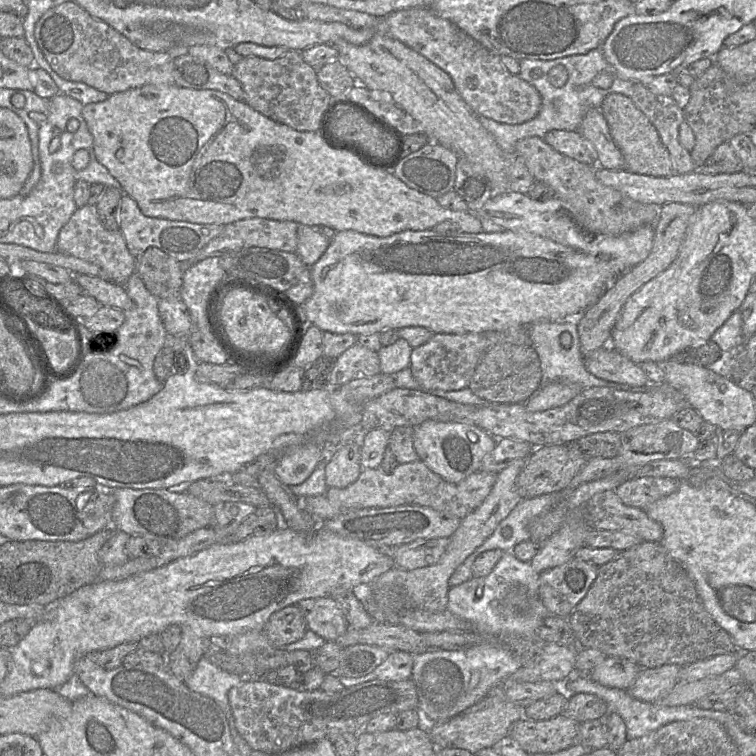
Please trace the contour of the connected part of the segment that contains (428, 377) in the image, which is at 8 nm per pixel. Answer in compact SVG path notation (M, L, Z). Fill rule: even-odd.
M487 331L460 335L445 333L434 334L428 342L414 348L410 356L409 368L414 379L420 385L420 390L424 392L430 390L452 391L467 388L482 357L495 345L502 343L501 335L505 335L505 332Z

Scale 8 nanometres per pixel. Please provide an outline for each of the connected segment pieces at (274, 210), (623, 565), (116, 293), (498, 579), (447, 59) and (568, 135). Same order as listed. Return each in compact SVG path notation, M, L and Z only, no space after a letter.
M144 85L117 92L101 102L83 106L82 115L93 136L94 153L100 164L117 179L124 194L131 196L138 204L141 212L148 217L168 220L188 221L198 224L229 224L247 218L267 218L279 221L295 221L307 226L325 225L336 231L354 230L367 235L388 237L405 230L422 231L433 229L437 224L450 221L456 223L463 232L483 232L481 220L468 211L454 211L440 206L437 198L419 192L407 186L392 171L373 169L364 164L358 156L347 150L338 150L325 140L319 130L298 131L290 126L277 122L254 110L245 101L238 101L230 95L218 90L195 90L173 85Z
M642 542L598 568L598 574L585 597L567 617L579 648L593 648L607 657L627 659L640 668L675 664L684 666L713 656L736 653L730 635L706 611L695 584L685 568L660 542Z
M74 274L75 281L86 293L95 298L102 306L109 306L127 311L132 308L133 301L125 288L109 280L88 274Z
M512 551L504 552L488 575L472 577L450 588L447 609L487 637L516 634L537 639L537 629L549 616L539 597L539 578L540 573L532 568L530 562L518 560Z
M429 6L413 7L392 12L381 18L378 30L386 32L445 71L464 101L479 114L500 123L522 124L533 119L542 107L537 89L519 75L511 74L502 64L499 55L491 52L451 21L438 16Z
M552 130L544 141L559 153L584 164L597 165L595 154L579 130Z

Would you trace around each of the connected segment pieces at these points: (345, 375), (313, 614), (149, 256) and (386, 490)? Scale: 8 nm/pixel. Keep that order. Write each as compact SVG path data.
M356 343L334 360L328 387L340 387L352 380L379 373L381 370L378 352Z
M331 597L308 598L296 604L304 613L307 629L326 642L334 642L349 628L345 615Z
M149 247L136 257L135 271L157 299L180 297L183 265L161 249Z
M418 460L399 464L389 473L384 473L379 468L362 469L355 482L344 488L328 487L325 495L335 505L348 509L388 508L414 504L416 498L434 490L443 481L442 477Z

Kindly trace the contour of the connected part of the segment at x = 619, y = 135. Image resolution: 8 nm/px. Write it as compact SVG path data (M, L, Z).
M619 93L609 94L604 98L600 109L614 142L624 156L625 170L654 177L676 174L669 151L661 141L658 131L629 97Z

